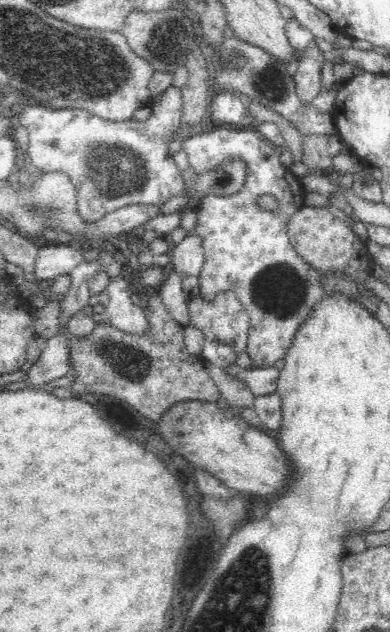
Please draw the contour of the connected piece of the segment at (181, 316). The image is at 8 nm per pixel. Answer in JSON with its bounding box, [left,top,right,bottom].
[159,268,189,326]

